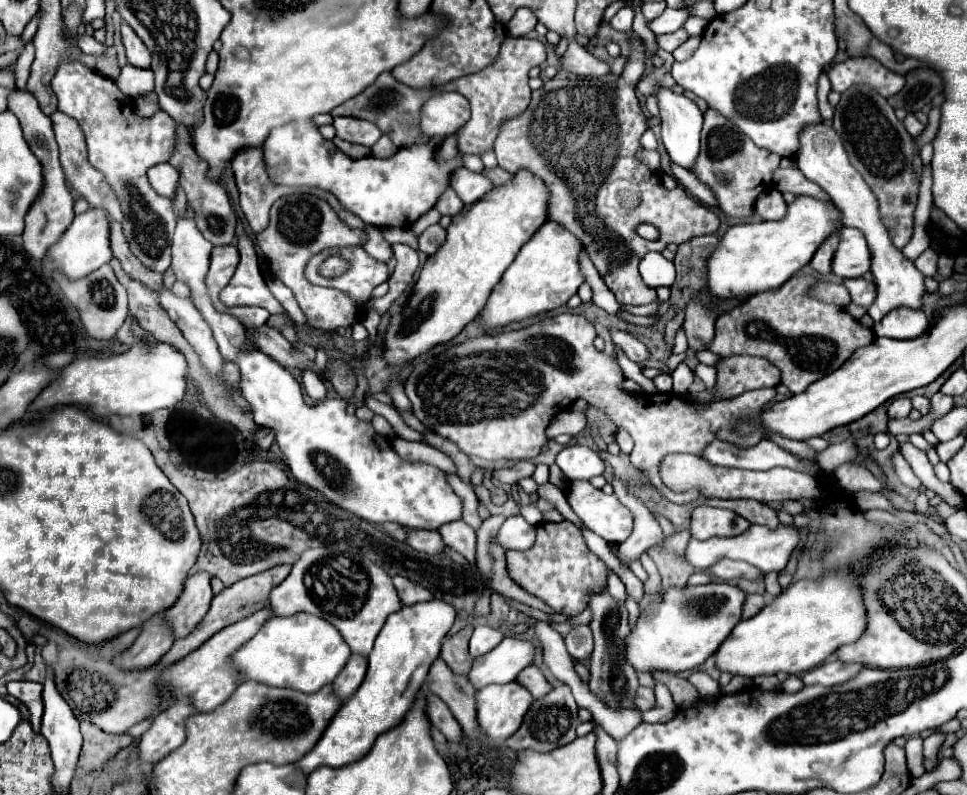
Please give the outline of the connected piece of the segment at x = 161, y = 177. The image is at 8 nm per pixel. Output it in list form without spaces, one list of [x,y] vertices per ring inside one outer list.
[[[160,163],[148,169],[148,179],[152,189],[162,195],[172,199],[174,193],[178,191],[178,171],[170,163]]]

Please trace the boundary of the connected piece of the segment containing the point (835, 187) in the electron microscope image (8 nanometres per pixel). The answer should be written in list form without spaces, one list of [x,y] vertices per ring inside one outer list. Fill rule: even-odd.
[[[814,125],[814,127],[806,127],[800,133],[800,145],[802,145],[800,155],[796,159],[798,169],[806,175],[806,179],[818,183],[830,195],[832,203],[838,207],[838,211],[842,215],[842,225],[860,229],[868,241],[870,255],[872,255],[870,271],[872,271],[874,283],[876,283],[876,299],[874,299],[872,307],[868,309],[868,315],[874,321],[880,321],[888,311],[898,309],[898,307],[922,309],[924,295],[926,295],[926,287],[924,287],[926,275],[922,275],[916,269],[914,261],[906,259],[902,255],[902,251],[892,245],[892,239],[890,239],[890,235],[882,223],[880,211],[878,211],[878,199],[870,191],[870,187],[866,185],[862,175],[858,175],[858,171],[850,165],[848,155],[842,145],[842,139],[836,135],[836,131],[832,127]]]

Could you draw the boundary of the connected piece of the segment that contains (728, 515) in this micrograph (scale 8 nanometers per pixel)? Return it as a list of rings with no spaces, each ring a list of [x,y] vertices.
[[[700,505],[692,511],[690,535],[694,539],[710,539],[710,537],[734,537],[744,533],[750,523],[728,509],[716,509],[710,505]]]

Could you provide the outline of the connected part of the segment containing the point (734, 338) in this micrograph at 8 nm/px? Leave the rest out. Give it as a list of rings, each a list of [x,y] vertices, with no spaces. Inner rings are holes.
[[[794,275],[786,285],[778,291],[768,291],[750,297],[746,303],[734,307],[728,313],[722,313],[716,319],[716,337],[710,343],[710,351],[720,357],[732,355],[752,355],[762,357],[774,363],[782,373],[782,385],[790,389],[790,393],[802,393],[810,383],[822,379],[824,375],[836,371],[858,347],[870,345],[874,341],[874,331],[860,325],[844,307],[834,303],[822,303],[810,291],[818,285],[818,279],[812,275]]]

